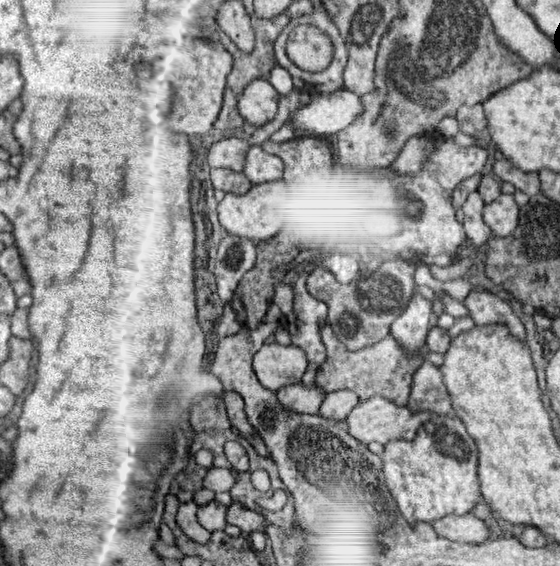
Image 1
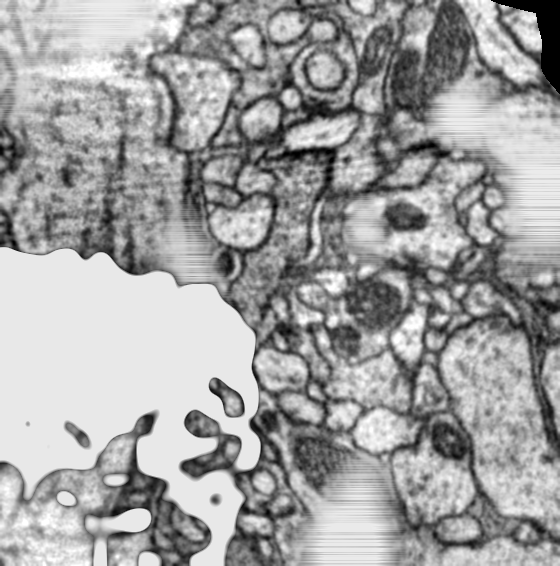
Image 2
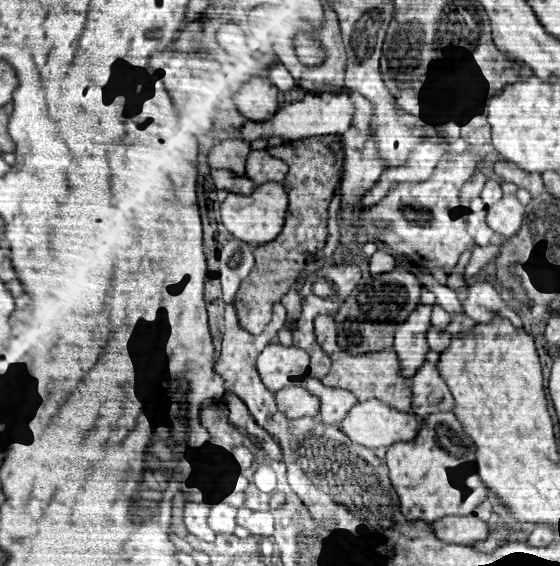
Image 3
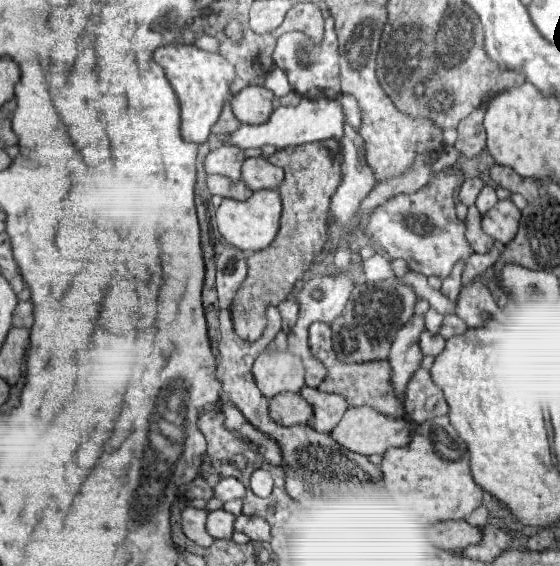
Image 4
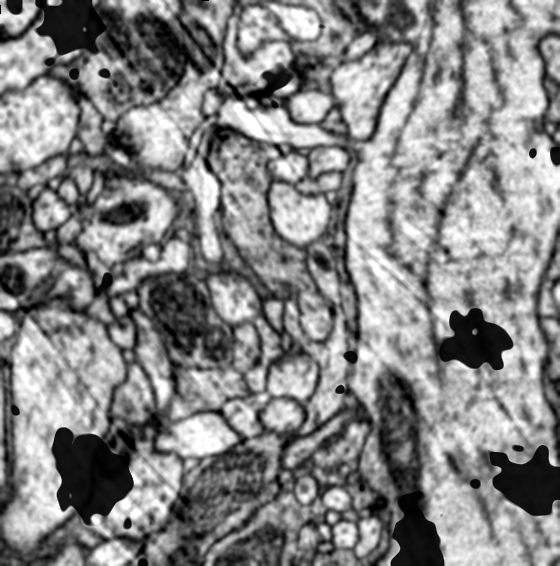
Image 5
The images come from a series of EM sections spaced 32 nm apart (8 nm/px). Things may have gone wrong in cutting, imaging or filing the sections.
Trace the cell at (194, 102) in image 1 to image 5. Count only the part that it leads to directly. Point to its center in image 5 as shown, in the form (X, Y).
(362, 85)

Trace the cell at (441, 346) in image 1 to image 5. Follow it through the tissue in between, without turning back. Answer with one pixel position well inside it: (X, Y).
(122, 334)

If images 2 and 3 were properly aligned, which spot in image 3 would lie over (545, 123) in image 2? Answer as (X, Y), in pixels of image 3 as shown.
(557, 111)

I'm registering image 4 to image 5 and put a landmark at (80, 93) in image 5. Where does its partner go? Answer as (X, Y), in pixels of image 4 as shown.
(486, 100)

